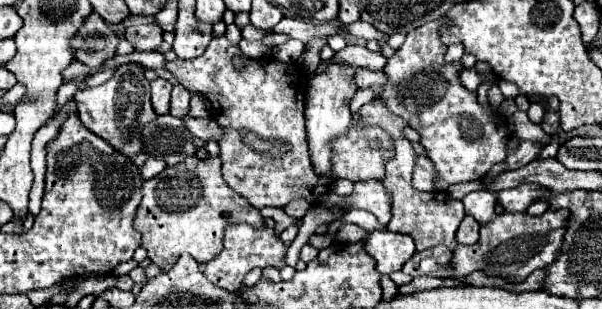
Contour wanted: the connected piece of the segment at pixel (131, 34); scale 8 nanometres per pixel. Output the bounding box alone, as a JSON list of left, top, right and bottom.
[125,24,163,52]

